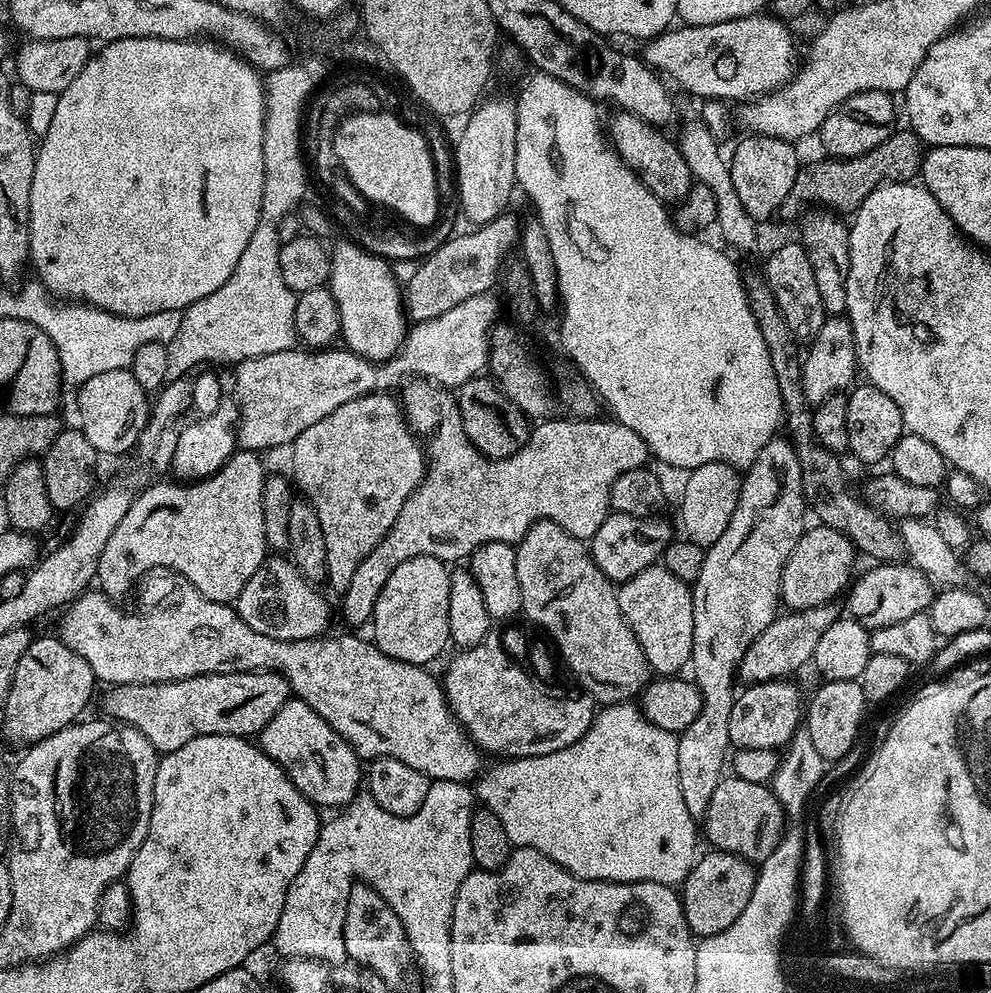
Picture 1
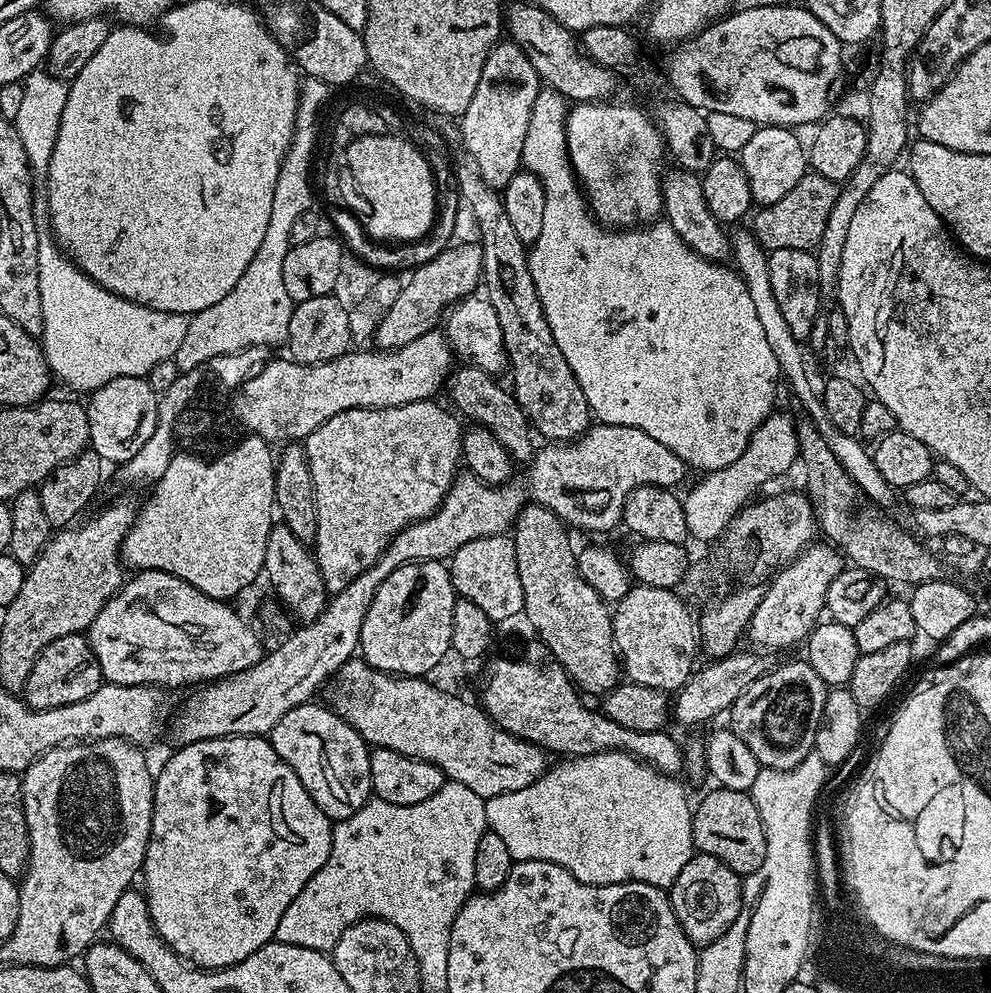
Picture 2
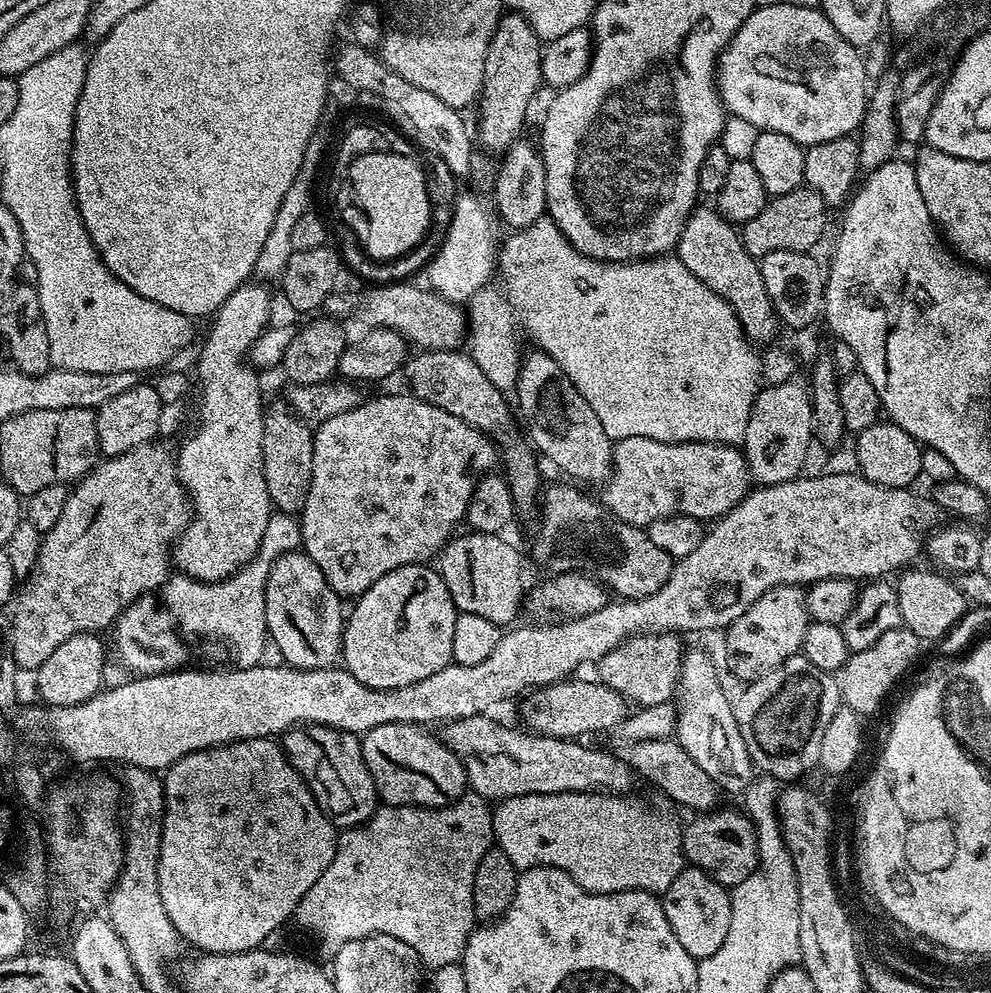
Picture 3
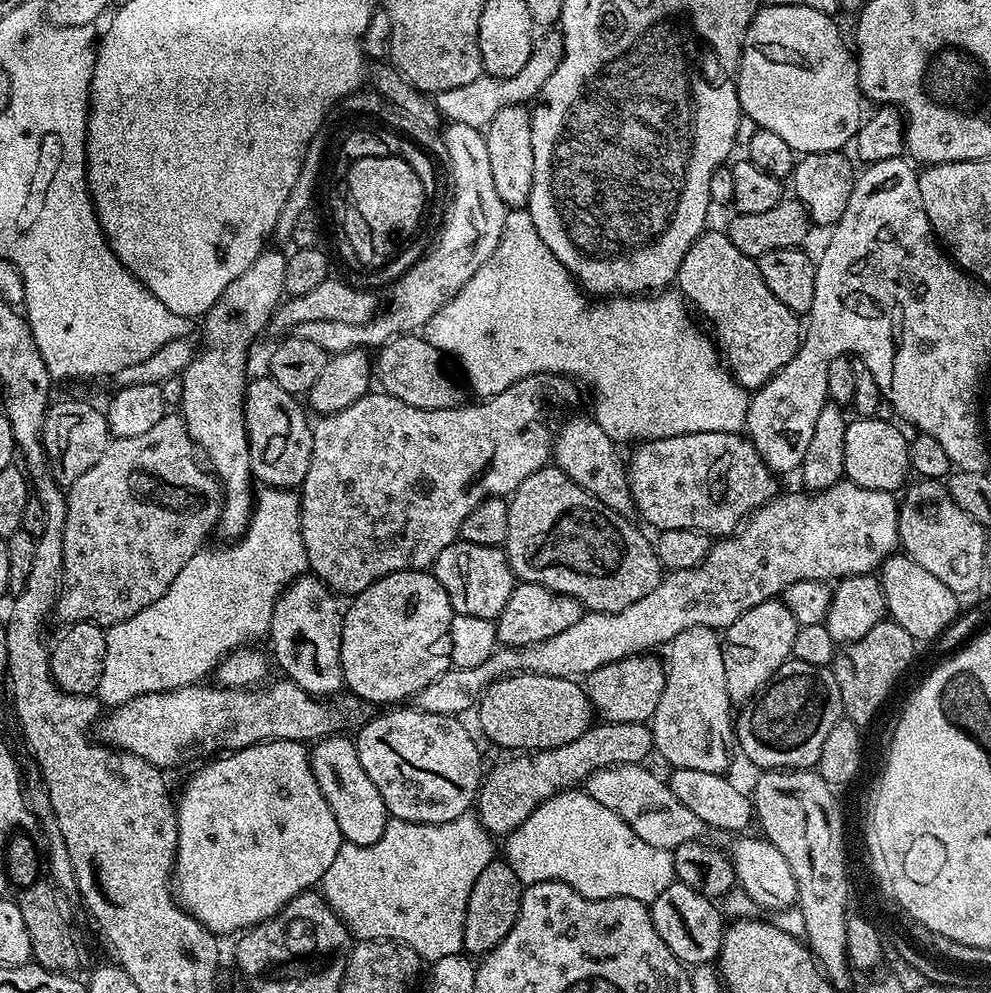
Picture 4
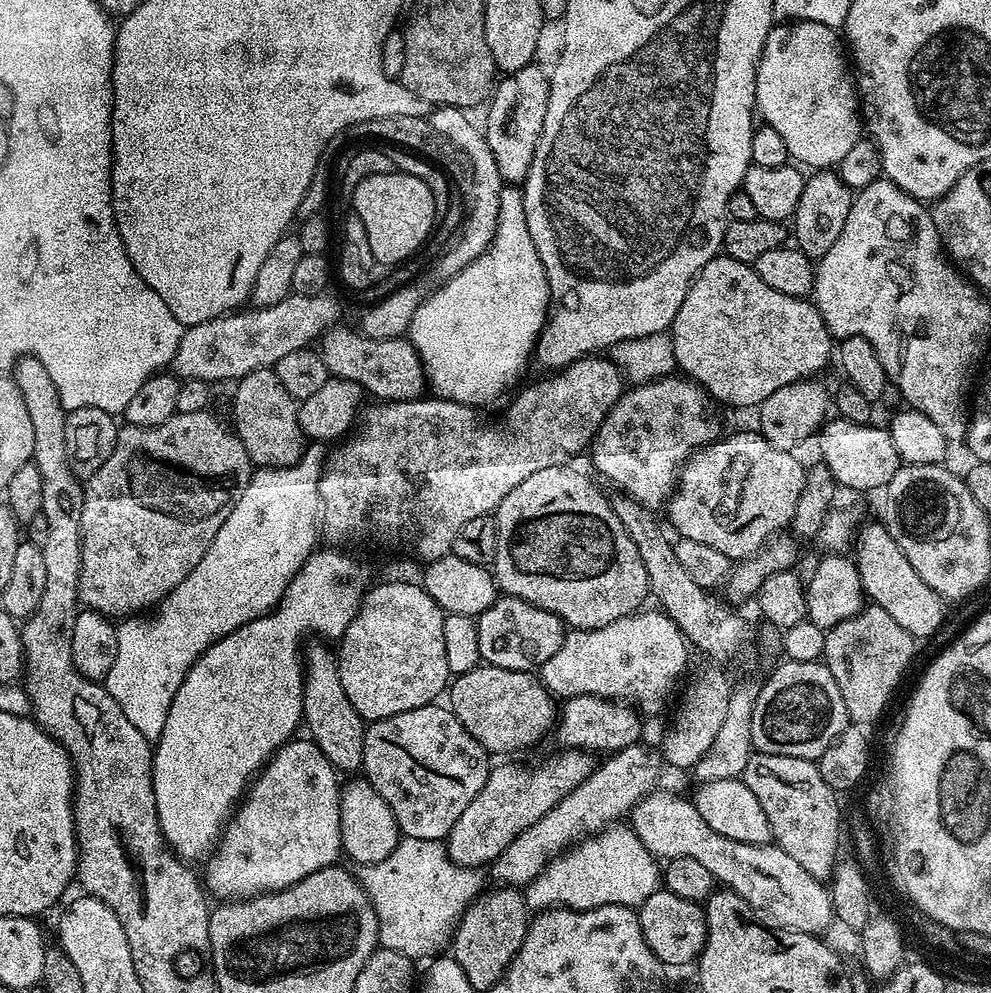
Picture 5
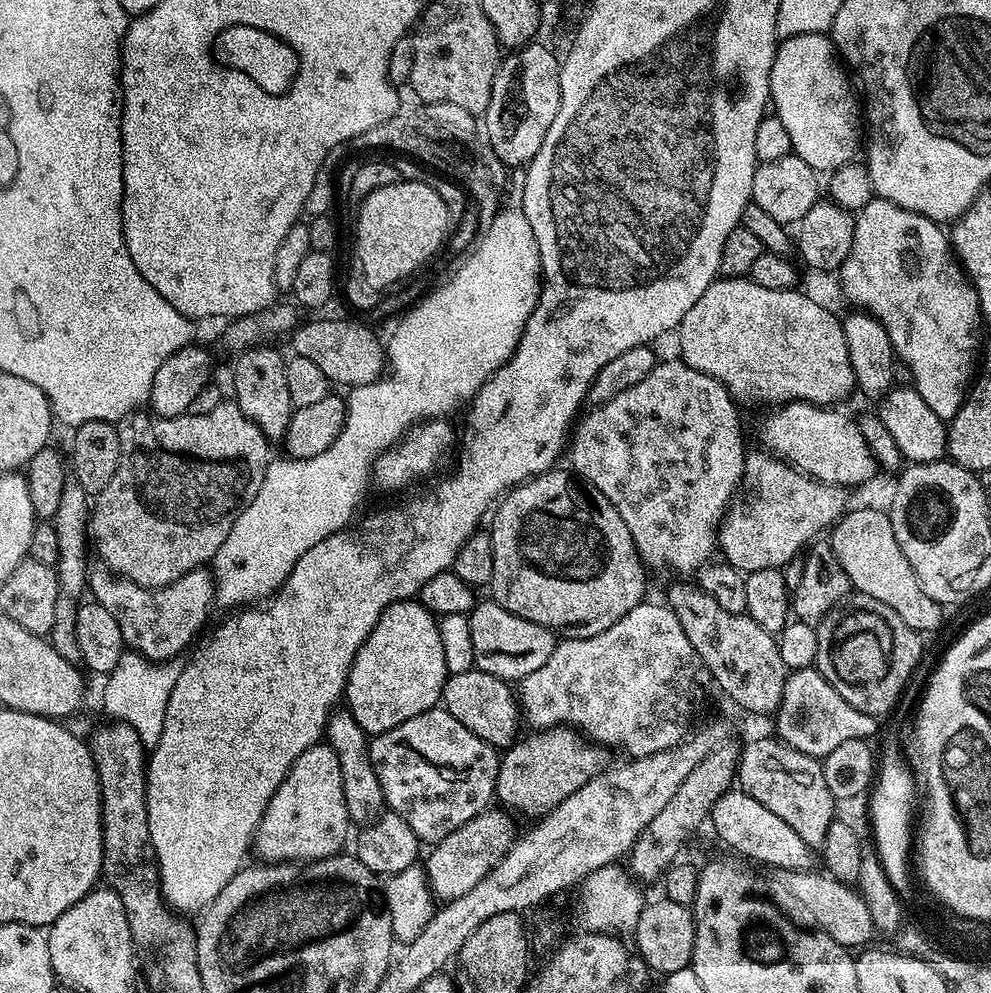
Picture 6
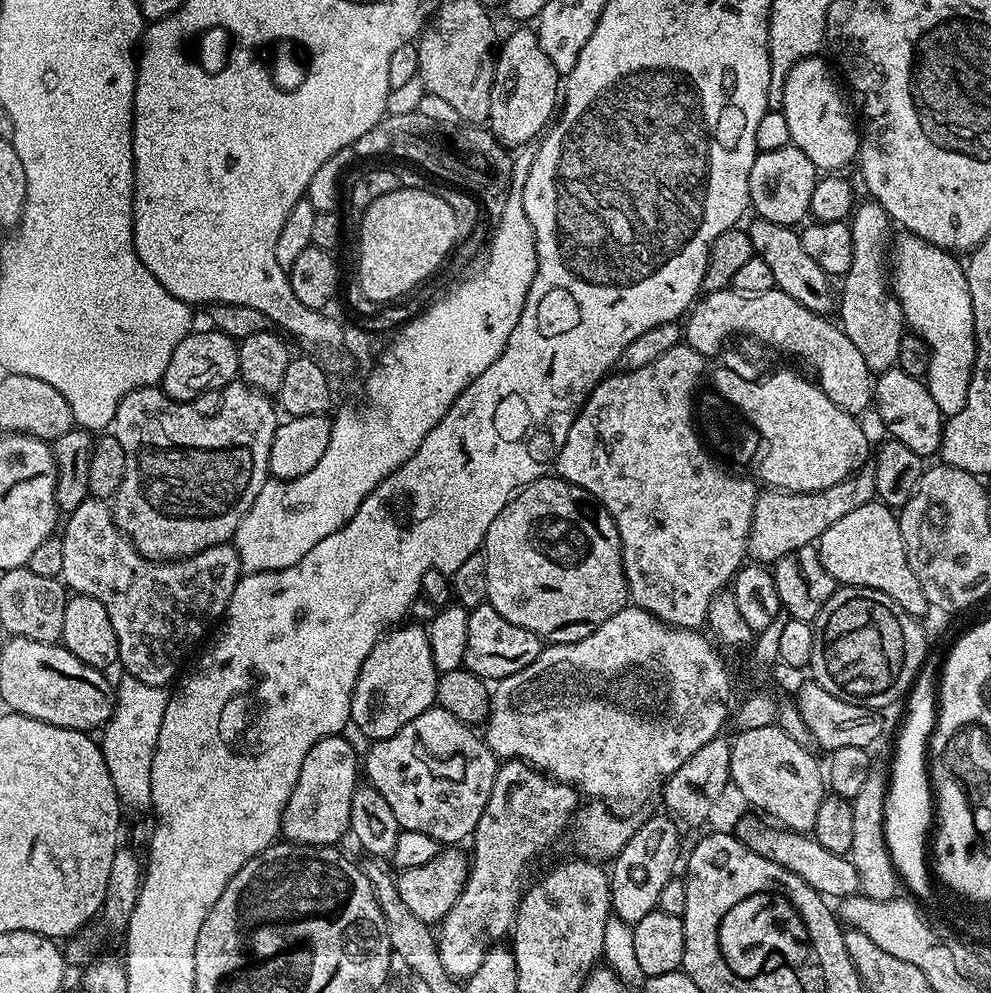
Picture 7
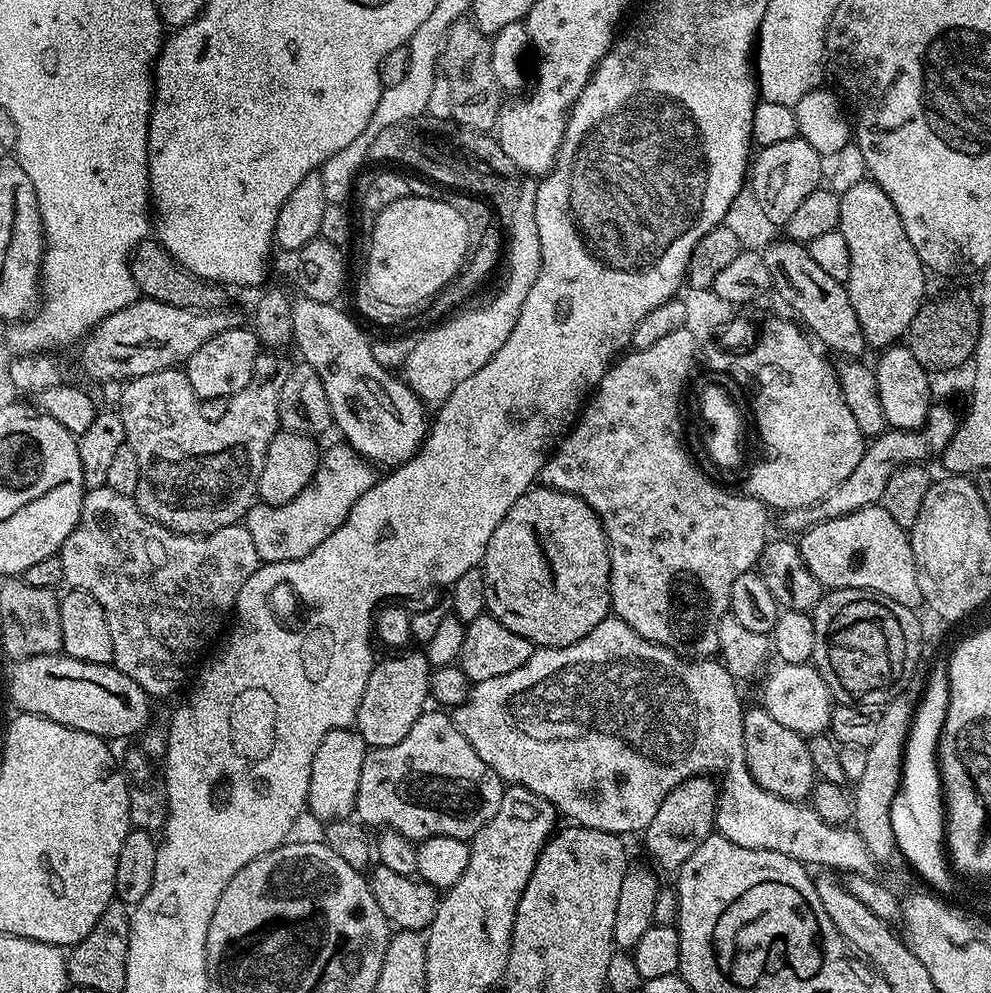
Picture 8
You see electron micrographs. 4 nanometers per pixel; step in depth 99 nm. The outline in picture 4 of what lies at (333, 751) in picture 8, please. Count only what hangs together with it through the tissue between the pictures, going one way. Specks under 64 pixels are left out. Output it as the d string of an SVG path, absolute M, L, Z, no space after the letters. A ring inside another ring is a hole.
M266 740L263 744L251 744L245 748L238 748L220 755L224 756L210 761L205 768L198 769L189 778L188 789L178 796L176 804L178 846L176 847L174 869L174 895L180 907L188 911L200 925L210 929L212 933L236 932L235 934L240 934L247 929L255 928L258 924L263 924L272 916L276 916L295 896L319 885L323 881L326 870L330 870L330 862L334 862L334 854L338 854L342 837L338 830L338 822L312 773L309 749L301 741Z

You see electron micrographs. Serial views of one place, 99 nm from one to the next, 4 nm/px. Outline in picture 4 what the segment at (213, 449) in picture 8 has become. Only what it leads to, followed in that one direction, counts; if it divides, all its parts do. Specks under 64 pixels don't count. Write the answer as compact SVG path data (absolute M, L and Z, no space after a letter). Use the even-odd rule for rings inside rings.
M165 414L158 423L150 426L150 430L146 430L146 434L138 434L138 438L109 439L106 454L102 454L102 458L98 458L98 462L94 462L94 466L90 466L90 470L86 470L86 474L82 474L82 478L75 480L67 489L66 526L62 538L64 585L60 587L60 596L56 599L54 609L55 619L65 620L65 625L81 624L88 620L91 624L107 626L134 618L138 610L146 610L146 606L158 602L158 598L162 598L162 594L170 590L170 582L178 578L182 566L186 566L186 562L190 562L190 558L194 558L194 554L209 543L208 535L219 525L220 511L224 505L224 489L215 475L202 463L196 443L188 433L187 423L179 415L176 416Z

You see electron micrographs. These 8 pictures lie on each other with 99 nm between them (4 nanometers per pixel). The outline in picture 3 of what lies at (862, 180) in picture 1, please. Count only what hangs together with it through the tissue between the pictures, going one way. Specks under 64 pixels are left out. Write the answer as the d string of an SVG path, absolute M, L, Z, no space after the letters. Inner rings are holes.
M801 186L790 190L790 194L771 197L766 207L739 229L740 240L748 253L757 258L774 250L811 253L812 247L824 236L824 227L828 224L827 211L829 212L829 209L822 194L818 194L813 188Z

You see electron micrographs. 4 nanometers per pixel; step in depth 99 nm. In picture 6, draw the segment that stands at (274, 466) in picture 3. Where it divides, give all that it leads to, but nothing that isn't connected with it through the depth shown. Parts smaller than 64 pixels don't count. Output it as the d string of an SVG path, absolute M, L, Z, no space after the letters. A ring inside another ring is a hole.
M253 346L237 355L240 357L232 368L232 388L236 391L234 403L240 407L242 414L255 422L268 441L280 442L284 439L294 409L290 402L290 389L286 386L285 357L280 357L279 350L272 347L276 346Z

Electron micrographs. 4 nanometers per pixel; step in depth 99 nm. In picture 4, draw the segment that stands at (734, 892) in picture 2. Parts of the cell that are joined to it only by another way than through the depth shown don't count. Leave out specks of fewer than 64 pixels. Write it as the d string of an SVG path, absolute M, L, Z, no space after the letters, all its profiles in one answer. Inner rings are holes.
M679 882L671 883L665 883L658 898L650 904L654 930L658 930L658 938L662 938L662 942L670 946L672 953L685 966L712 964L719 957L720 943L724 940L725 917L722 912L720 917L719 910L712 905L715 903L698 890Z

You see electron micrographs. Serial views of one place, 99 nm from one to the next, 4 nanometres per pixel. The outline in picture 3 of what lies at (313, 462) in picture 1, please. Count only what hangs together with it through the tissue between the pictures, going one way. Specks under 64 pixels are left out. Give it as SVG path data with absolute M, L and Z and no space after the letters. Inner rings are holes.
M376 396L373 400L365 399L354 410L346 410L346 414L334 414L334 418L319 421L312 437L314 442L314 470L312 481L308 487L308 497L304 503L304 511L299 513L300 543L302 550L322 570L322 578L341 598L360 596L378 578L390 574L390 570L398 570L404 564L419 564L428 562L448 543L450 537L457 531L456 523L463 521L468 514L468 503L472 500L474 482L481 476L491 473L498 464L498 448L489 437L477 428L471 428L464 420L454 418L454 414L446 414L438 406L430 406L418 396Z

